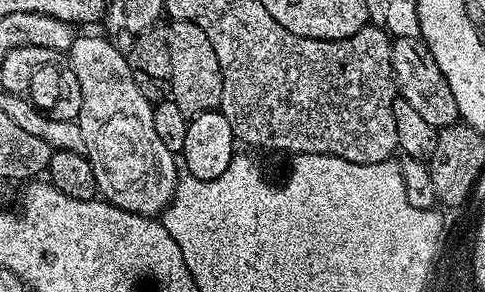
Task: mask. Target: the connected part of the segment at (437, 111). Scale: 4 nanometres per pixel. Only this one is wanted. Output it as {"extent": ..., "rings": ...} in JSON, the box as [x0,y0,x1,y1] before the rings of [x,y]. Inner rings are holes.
{"extent":[390,36,459,131],"rings":[[[421,36],[393,38],[390,47],[390,62],[401,100],[407,101],[412,111],[417,111],[420,119],[424,119],[424,123],[428,123],[431,129],[437,131],[459,120],[456,95],[450,92],[448,79],[440,71],[436,59]]]}

